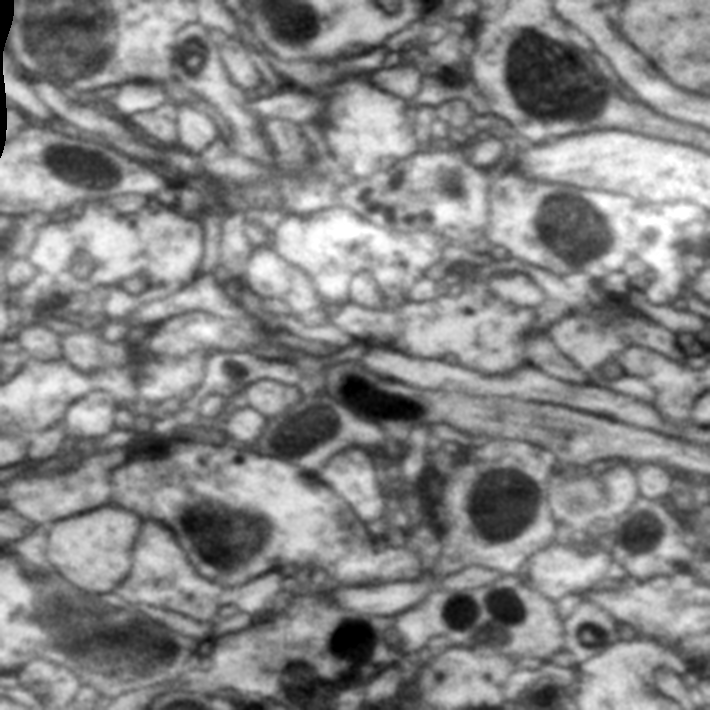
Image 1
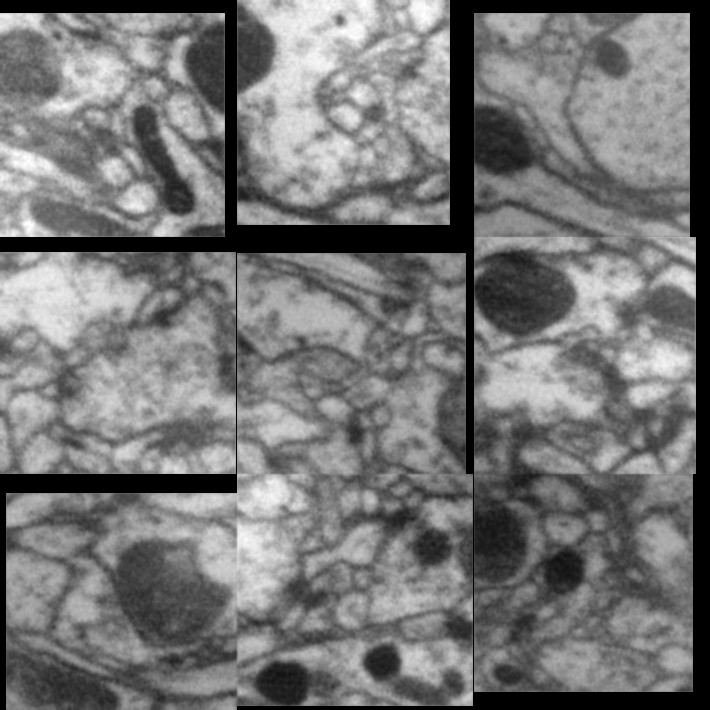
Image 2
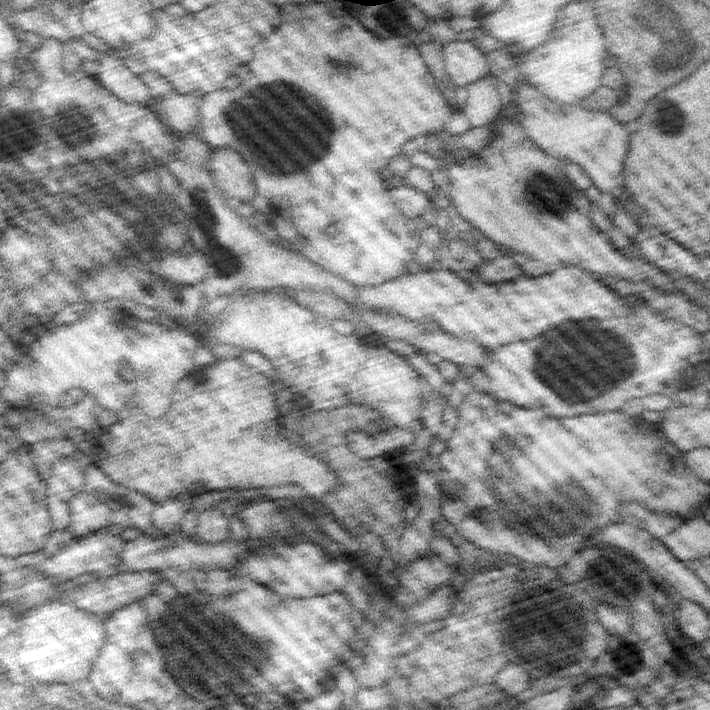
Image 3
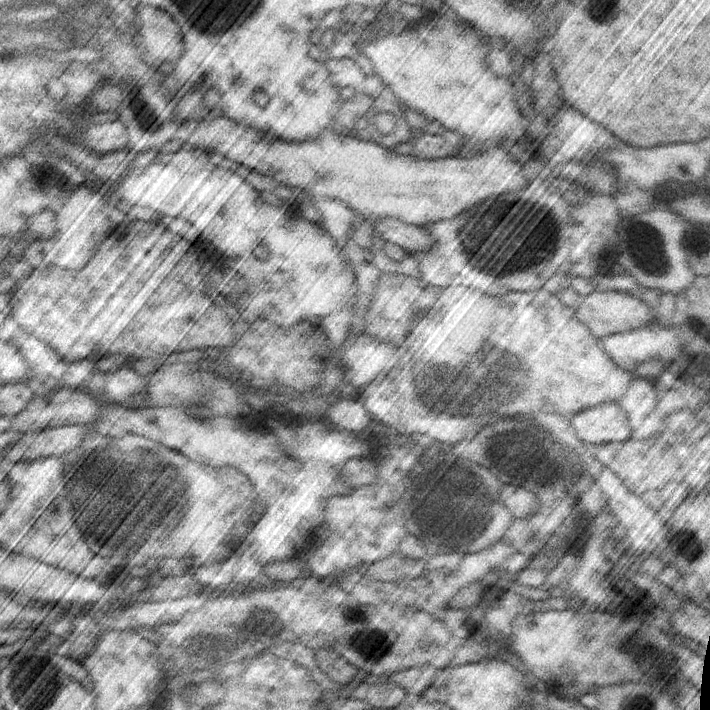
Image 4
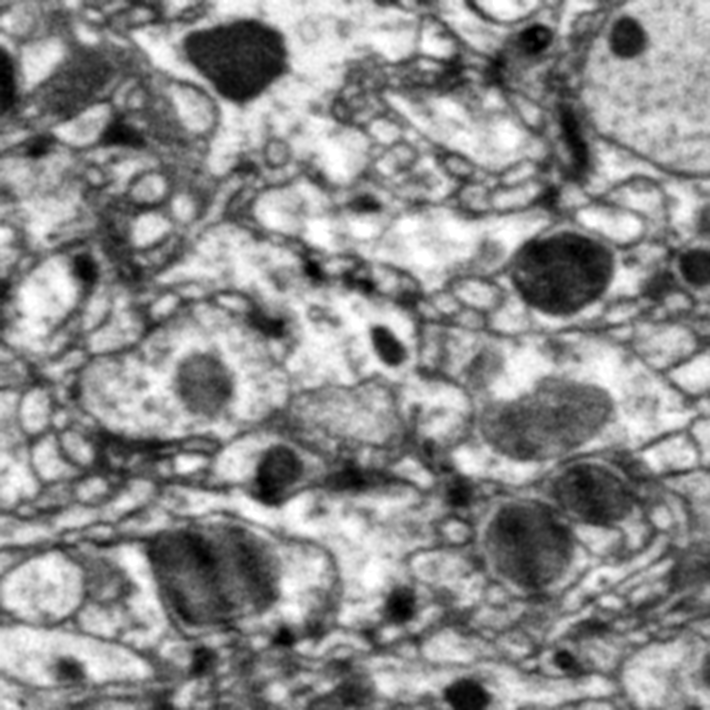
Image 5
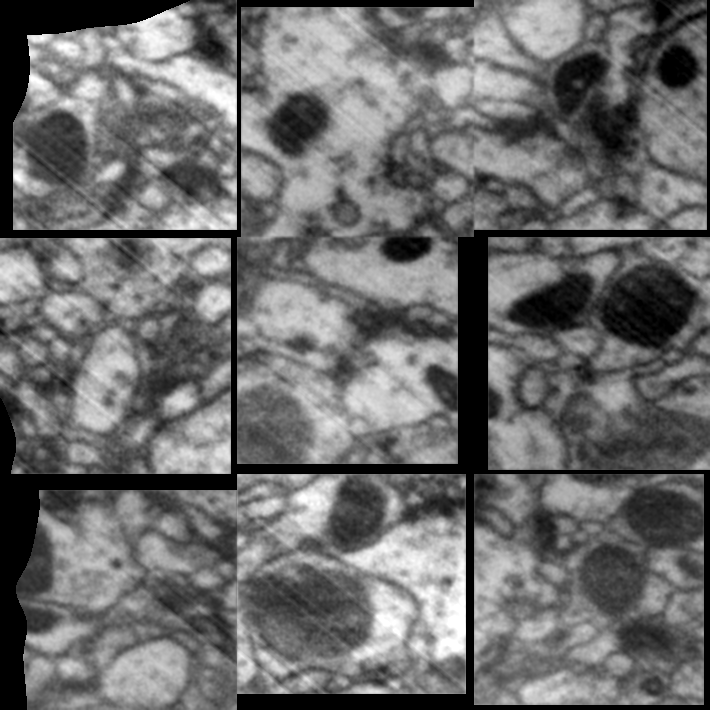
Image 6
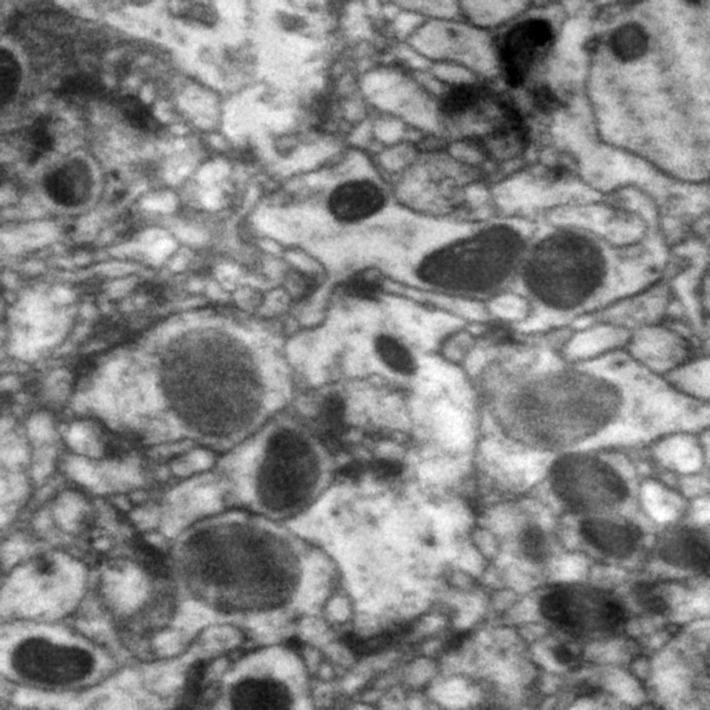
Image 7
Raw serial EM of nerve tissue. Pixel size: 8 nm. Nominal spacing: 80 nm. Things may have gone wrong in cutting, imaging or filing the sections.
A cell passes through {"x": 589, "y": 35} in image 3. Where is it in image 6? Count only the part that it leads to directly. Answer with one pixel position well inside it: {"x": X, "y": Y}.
{"x": 547, "y": 22}

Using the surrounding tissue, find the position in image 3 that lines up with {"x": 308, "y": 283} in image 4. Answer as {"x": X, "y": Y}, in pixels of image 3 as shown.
{"x": 392, "y": 415}

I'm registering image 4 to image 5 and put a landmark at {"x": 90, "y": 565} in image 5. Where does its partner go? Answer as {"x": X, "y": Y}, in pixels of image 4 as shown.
{"x": 12, "y": 475}

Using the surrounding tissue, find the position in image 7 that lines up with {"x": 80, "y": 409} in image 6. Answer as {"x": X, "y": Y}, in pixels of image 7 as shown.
{"x": 12, "y": 335}

